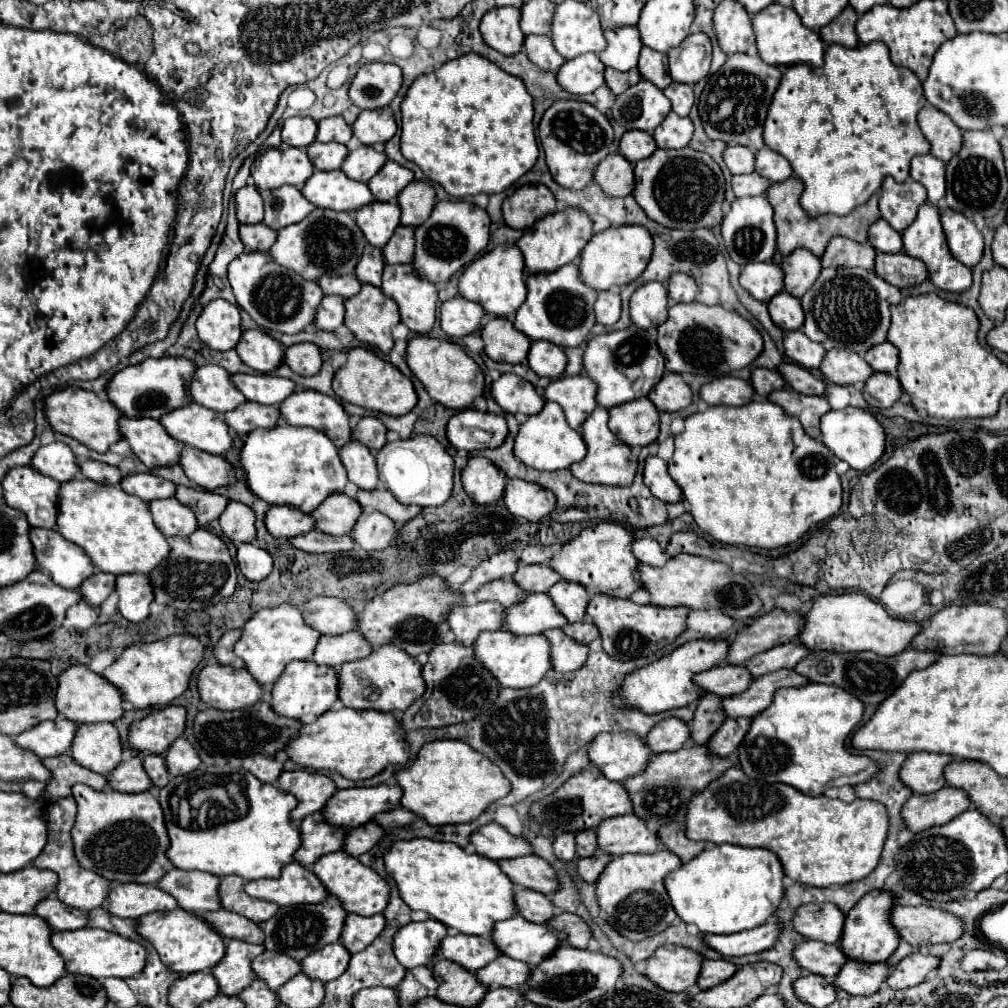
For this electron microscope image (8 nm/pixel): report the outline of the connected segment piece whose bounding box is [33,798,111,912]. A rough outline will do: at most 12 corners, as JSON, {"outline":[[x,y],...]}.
{"outline":[[75,800],[47,804],[49,840],[33,866],[59,874],[57,898],[83,912],[111,882],[73,856]]}

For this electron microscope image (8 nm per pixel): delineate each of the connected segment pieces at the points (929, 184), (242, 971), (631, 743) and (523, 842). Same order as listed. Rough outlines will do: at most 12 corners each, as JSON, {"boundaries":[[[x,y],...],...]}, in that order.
{"boundaries":[[[931,154],[911,160],[911,178],[937,204],[945,194],[945,162]],[[231,940],[213,972],[223,994],[237,996],[257,978],[251,964],[263,944]],[[635,732],[599,734],[589,760],[615,782],[653,752]],[[497,822],[479,828],[471,842],[493,860],[535,852],[525,836],[511,836]]]}

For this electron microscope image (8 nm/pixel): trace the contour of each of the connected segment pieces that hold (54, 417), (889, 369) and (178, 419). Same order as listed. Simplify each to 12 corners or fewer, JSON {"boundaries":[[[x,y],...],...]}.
{"boundaries":[[[71,386],[43,400],[49,426],[89,450],[121,438],[119,410]],[[877,344],[865,354],[875,372],[897,374],[897,348]],[[195,402],[159,422],[181,444],[225,454],[223,416]]]}

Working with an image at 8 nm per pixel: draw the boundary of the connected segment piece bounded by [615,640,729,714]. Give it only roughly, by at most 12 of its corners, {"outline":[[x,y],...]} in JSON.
{"outline":[[693,640],[631,672],[617,706],[697,702],[693,676],[727,664],[727,640]]}

